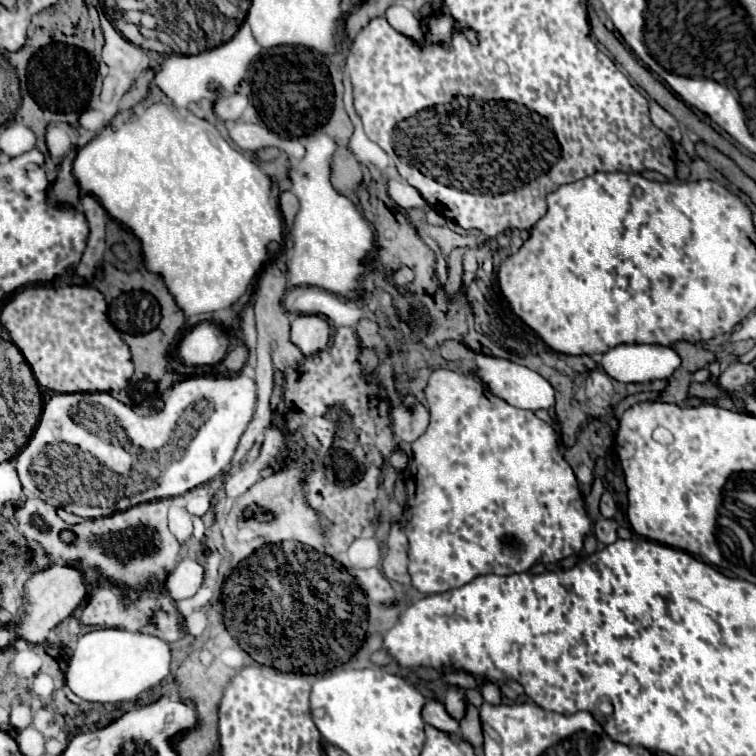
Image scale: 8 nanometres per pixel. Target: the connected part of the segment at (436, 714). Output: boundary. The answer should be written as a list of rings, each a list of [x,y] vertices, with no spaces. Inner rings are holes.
[[[430,700],[426,704],[426,708],[422,710],[422,718],[426,724],[430,724],[430,726],[446,732],[446,734],[456,734],[460,730],[458,722],[448,716],[448,712],[444,710],[444,704],[438,700]]]

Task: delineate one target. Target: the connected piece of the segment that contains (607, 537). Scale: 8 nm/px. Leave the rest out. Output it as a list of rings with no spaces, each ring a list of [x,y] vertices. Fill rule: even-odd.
[[[599,516],[594,522],[594,535],[604,545],[614,543],[618,539],[615,520]]]

